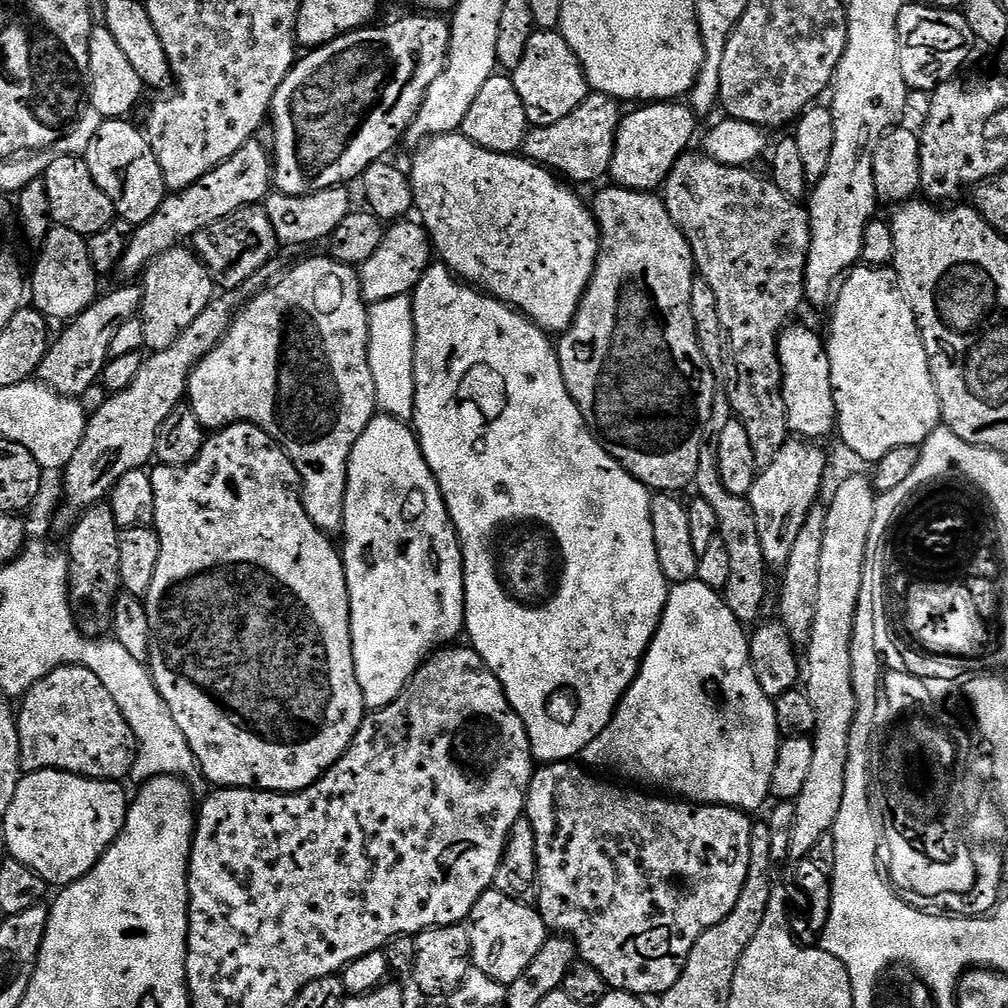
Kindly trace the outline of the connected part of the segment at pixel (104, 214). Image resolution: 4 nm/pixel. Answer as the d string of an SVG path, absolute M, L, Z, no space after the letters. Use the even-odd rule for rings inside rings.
M56 156L54 162L50 162L50 166L44 171L42 179L46 194L50 197L53 225L74 230L87 238L106 230L106 226L117 219L114 202L110 202L110 198L102 194L102 186L94 182L94 174L90 174L87 159L79 156Z

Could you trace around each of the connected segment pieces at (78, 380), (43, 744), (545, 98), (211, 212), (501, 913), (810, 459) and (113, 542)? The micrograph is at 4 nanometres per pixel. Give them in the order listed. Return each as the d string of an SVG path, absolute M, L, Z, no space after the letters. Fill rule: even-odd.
M128 282L125 288L106 291L97 298L83 313L67 326L68 329L60 337L53 339L48 345L48 353L42 358L39 379L61 396L80 398L91 393L93 386L101 379L104 365L110 359L110 341L125 322L137 319L144 297L143 287Z
M68 664L42 678L29 692L24 693L18 708L20 721L20 767L25 773L40 772L44 768L58 768L75 776L89 776L91 780L123 781L132 771L136 736L130 730L118 702L102 686L98 674L80 664Z
M537 30L526 45L522 62L511 69L510 75L518 96L522 98L522 106L526 106L526 118L532 128L554 126L554 122L578 110L590 91L584 67L559 30Z
M253 138L245 142L226 162L222 162L217 168L210 170L210 174L198 178L198 182L194 182L194 186L181 192L165 195L159 210L147 222L139 225L133 231L130 246L126 250L126 254L120 259L119 275L128 276L124 278L139 277L155 256L160 256L166 250L179 248L185 242L191 241L202 230L206 230L206 226L214 226L214 222L218 222L218 218L226 218L242 207L256 206L267 200L274 184L274 160L269 149L265 145L263 148L258 141L259 139Z
M495 890L480 895L468 915L466 927L470 934L474 968L505 986L513 984L521 976L522 970L534 962L538 950L542 950L550 935L544 919L531 903L515 900Z
M788 438L769 459L768 465L763 465L746 498L752 503L754 518L758 522L758 538L762 538L762 554L769 565L787 565L790 550L794 550L794 542L798 542L798 534L802 534L802 526L806 526L806 518L817 507L820 487L824 484L824 471L828 468L828 456L820 449L819 443L807 438Z
M101 502L85 508L71 527L72 537L68 540L68 601L76 624L93 638L104 638L113 631L116 598L121 591L118 542L121 527L112 513L111 503Z

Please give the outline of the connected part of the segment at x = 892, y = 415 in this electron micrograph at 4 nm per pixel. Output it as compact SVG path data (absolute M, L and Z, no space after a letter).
M857 266L844 277L834 303L831 305L832 329L826 332L826 347L830 358L830 382L834 390L834 402L836 403L836 427L838 437L860 460L875 462L886 458L890 450L898 450L898 446L920 446L925 443L928 435L942 424L940 414L940 399L936 383L930 370L930 362L926 354L924 340L920 337L920 328L916 325L916 315L912 309L912 302L904 295L899 283L891 275L887 276L883 267Z

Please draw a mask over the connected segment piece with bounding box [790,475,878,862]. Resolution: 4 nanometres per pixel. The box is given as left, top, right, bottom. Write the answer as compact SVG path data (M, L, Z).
M867 475L848 476L837 486L832 505L827 505L824 517L822 567L818 569L818 610L814 610L814 626L806 645L806 691L810 702L814 702L816 715L816 730L811 737L814 763L810 765L810 775L806 778L806 786L802 786L802 794L794 801L796 825L792 831L790 857L796 862L808 858L815 843L831 832L842 806L846 787L846 750L850 750L850 730L856 710L851 640L866 559L866 540L874 523L877 497L876 487Z

